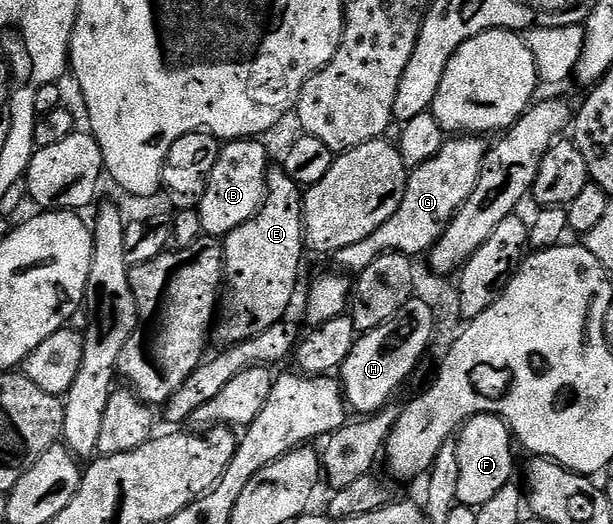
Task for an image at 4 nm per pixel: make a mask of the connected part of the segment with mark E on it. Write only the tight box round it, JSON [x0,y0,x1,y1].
[213,166,305,346]

